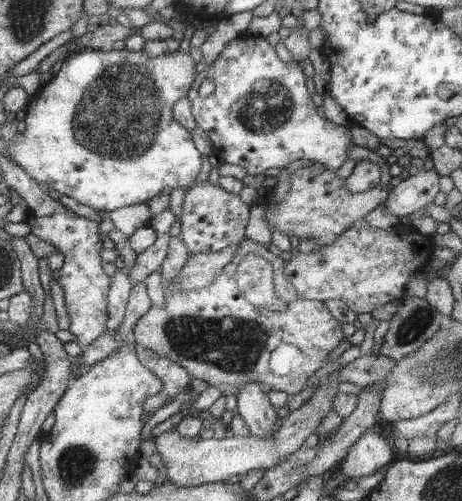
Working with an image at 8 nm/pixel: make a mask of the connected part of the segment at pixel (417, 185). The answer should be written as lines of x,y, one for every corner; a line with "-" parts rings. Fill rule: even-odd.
419,169
413,177
404,179
389,192
384,201
386,210
391,215
410,215
433,203
439,193
439,178
436,170

